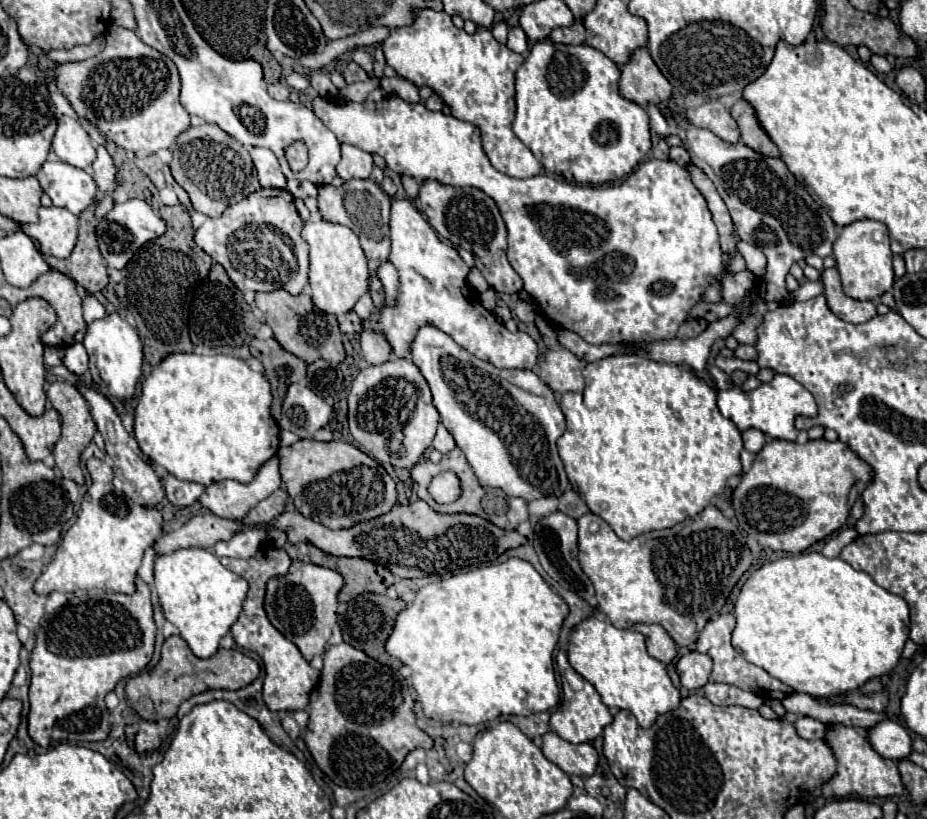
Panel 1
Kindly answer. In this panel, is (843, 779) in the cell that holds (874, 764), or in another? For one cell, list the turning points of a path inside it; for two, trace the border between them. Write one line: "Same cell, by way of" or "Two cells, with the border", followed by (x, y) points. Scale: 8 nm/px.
Same cell, by way of (852, 749), (841, 769)

